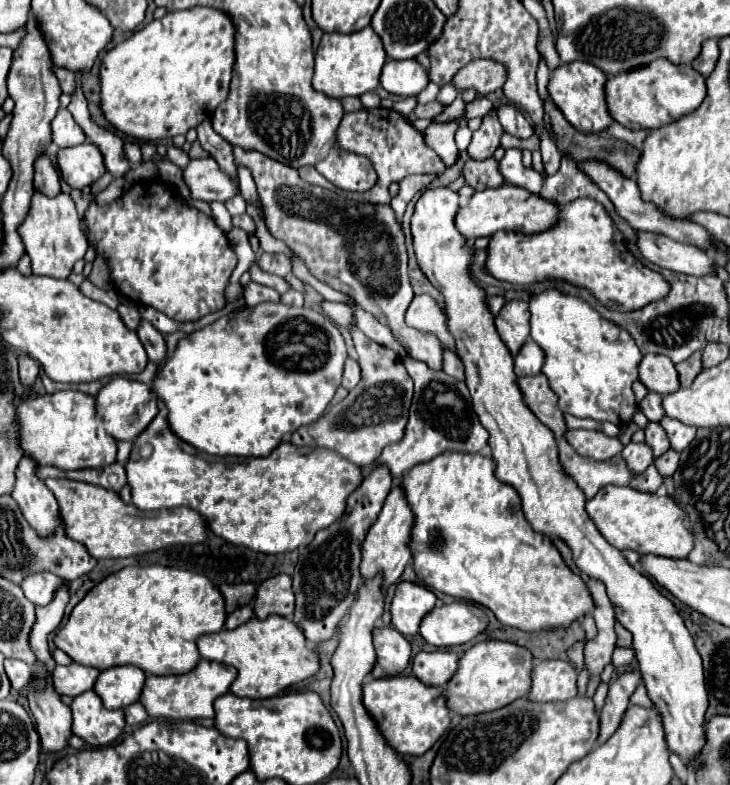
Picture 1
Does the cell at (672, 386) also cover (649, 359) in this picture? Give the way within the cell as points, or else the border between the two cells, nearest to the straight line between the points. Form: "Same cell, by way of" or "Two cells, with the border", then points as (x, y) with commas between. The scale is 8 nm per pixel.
Same cell, by way of (673, 383)

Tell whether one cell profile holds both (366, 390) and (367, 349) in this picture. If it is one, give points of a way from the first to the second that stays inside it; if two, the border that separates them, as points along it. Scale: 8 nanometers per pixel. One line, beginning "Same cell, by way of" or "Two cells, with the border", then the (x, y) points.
Same cell, by way of (369, 370)

